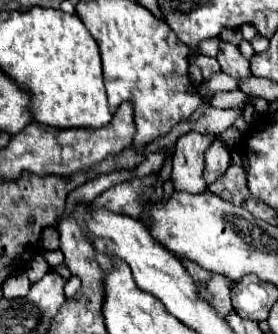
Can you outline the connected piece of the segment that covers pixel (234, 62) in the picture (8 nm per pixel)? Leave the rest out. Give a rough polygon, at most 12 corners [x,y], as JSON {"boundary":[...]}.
{"boundary":[[220,42],[218,62],[232,78],[248,78],[250,62],[234,44]]}

